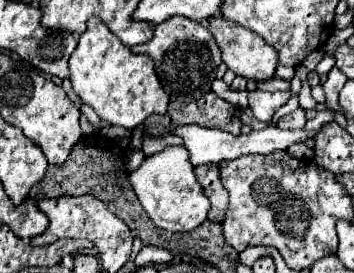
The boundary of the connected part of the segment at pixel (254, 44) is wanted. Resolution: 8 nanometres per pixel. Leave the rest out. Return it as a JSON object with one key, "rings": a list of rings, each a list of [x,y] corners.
{"rings":[[[212,18],[212,22],[208,22],[208,30],[212,32],[212,36],[216,38],[220,50],[222,50],[222,60],[224,64],[236,74],[242,76],[246,80],[254,80],[254,82],[264,82],[264,80],[272,80],[276,74],[276,66],[278,66],[278,54],[272,46],[268,46],[258,34],[252,34],[250,30],[236,26],[234,22],[228,22],[226,18]]]}

